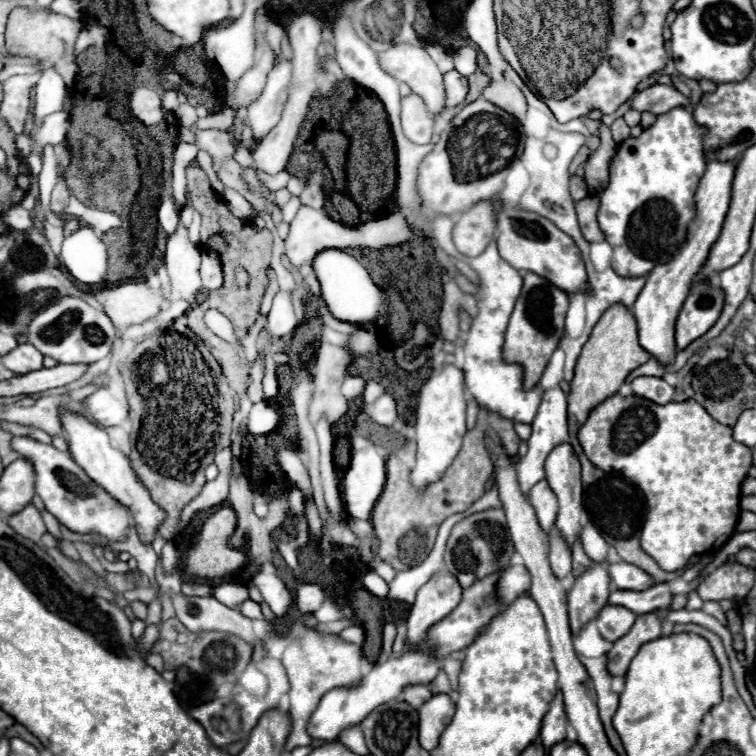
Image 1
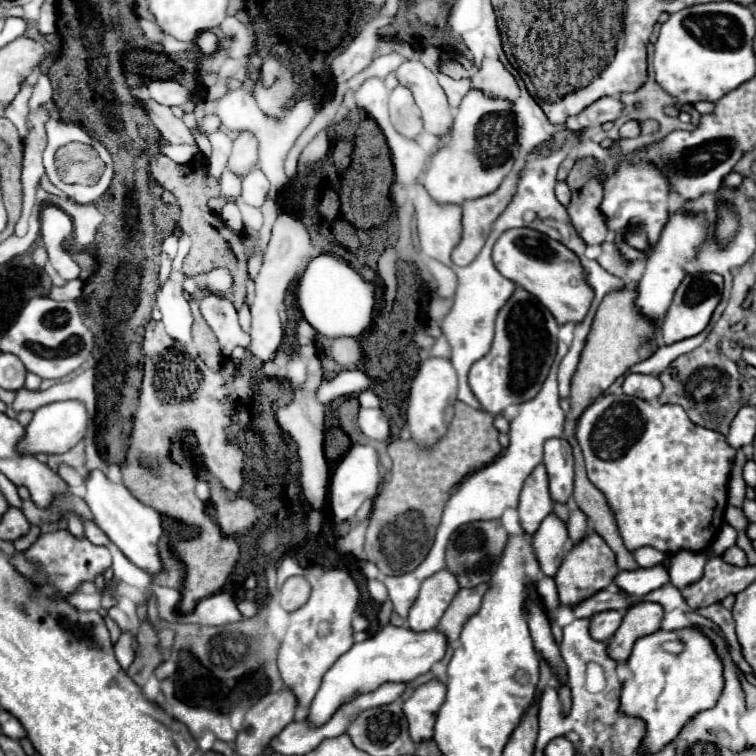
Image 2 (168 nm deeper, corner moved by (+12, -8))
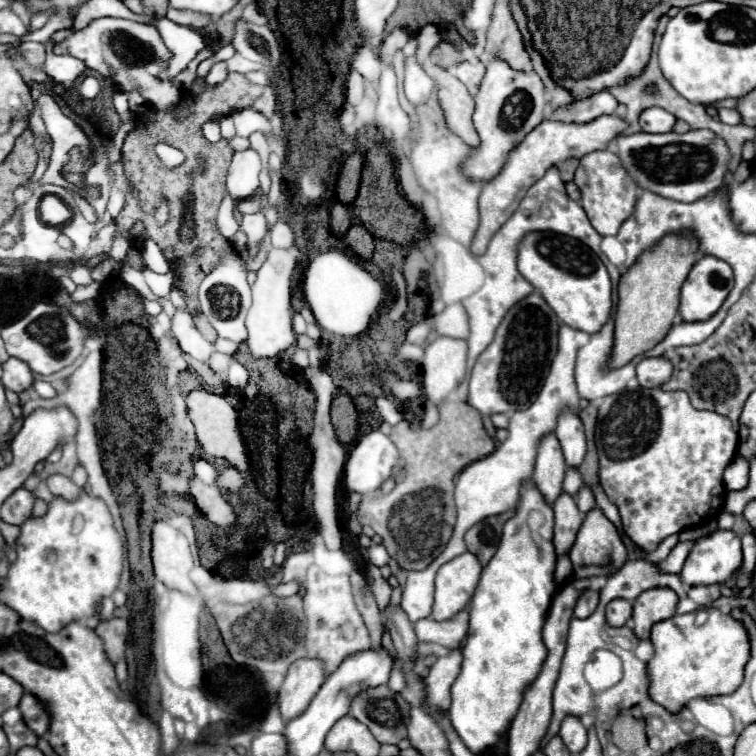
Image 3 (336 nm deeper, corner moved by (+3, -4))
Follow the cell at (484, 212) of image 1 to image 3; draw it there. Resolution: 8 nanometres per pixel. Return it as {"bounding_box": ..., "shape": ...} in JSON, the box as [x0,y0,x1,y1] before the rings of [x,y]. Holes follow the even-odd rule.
{"bounding_box":[471,115,629,255],"shape":[[[601,115],[595,121],[575,125],[575,123],[561,123],[561,121],[543,121],[537,125],[511,153],[509,159],[505,161],[505,167],[499,171],[497,177],[493,177],[489,183],[483,185],[481,197],[479,197],[479,213],[481,213],[481,223],[475,233],[475,239],[471,243],[471,251],[475,255],[483,255],[487,251],[489,239],[499,231],[499,227],[513,215],[513,211],[519,207],[521,199],[525,197],[525,191],[545,175],[545,171],[561,161],[567,161],[571,157],[581,159],[583,155],[597,151],[597,149],[607,149],[607,145],[625,129],[629,123],[617,115]]]}

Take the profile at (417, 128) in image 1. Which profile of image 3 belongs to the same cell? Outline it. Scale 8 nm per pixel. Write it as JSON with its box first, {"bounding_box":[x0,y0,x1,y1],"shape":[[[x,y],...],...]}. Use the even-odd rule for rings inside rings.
{"bounding_box":[403,57,433,105],"shape":[[[407,57],[407,61],[405,61],[403,85],[405,85],[405,95],[413,105],[425,103],[433,91],[433,79],[415,61],[415,57]]]}

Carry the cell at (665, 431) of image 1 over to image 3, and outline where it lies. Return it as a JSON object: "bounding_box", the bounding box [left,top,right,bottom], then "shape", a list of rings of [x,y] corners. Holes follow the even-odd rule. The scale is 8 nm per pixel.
{"bounding_box":[595,387,739,551],"shape":[[[639,387],[603,399],[599,405],[595,443],[599,453],[599,479],[609,501],[619,509],[625,533],[645,551],[653,551],[665,537],[693,527],[697,519],[715,517],[723,509],[723,471],[735,457],[739,435],[723,415],[697,411],[685,391]]]}

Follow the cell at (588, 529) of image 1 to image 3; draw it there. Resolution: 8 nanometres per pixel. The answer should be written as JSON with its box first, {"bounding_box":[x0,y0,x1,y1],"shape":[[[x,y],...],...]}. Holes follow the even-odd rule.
{"bounding_box":[575,487,595,513],"shape":[[[581,487],[581,491],[575,495],[575,501],[577,501],[577,507],[583,511],[583,513],[587,513],[587,511],[591,511],[593,507],[595,507],[595,499],[593,499],[593,493],[591,493],[591,489],[589,487]]]}

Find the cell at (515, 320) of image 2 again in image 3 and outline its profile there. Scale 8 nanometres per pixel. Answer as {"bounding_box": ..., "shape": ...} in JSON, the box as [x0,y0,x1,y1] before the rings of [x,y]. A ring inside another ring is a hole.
{"bounding_box":[467,291,559,413],"shape":[[[535,291],[509,309],[497,327],[493,343],[479,355],[471,379],[467,403],[479,413],[513,413],[529,407],[543,387],[553,355],[557,353],[559,321],[555,311]]]}

